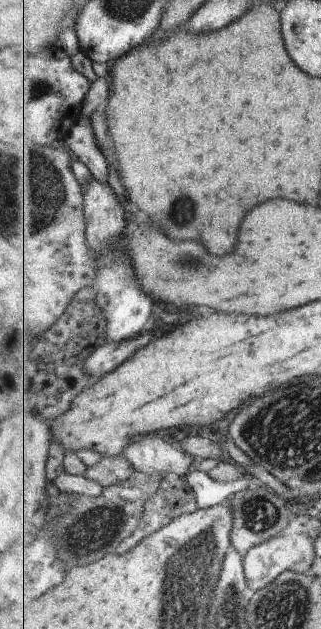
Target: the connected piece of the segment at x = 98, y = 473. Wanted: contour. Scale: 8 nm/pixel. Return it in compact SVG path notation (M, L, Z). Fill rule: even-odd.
M123 455L103 457L95 465L87 468L83 477L89 481L108 488L126 480L135 471L131 463Z

